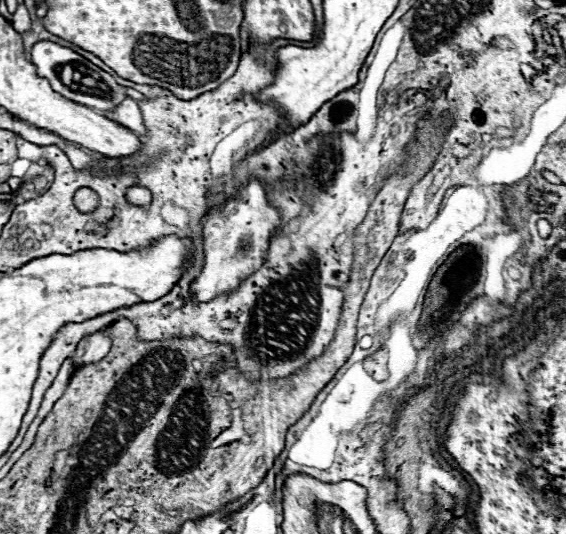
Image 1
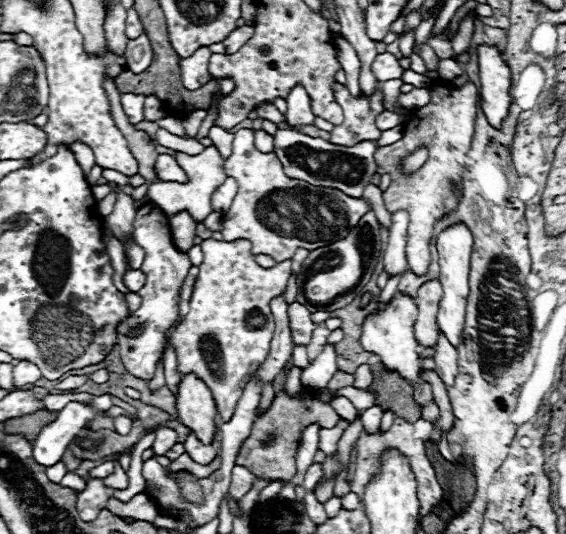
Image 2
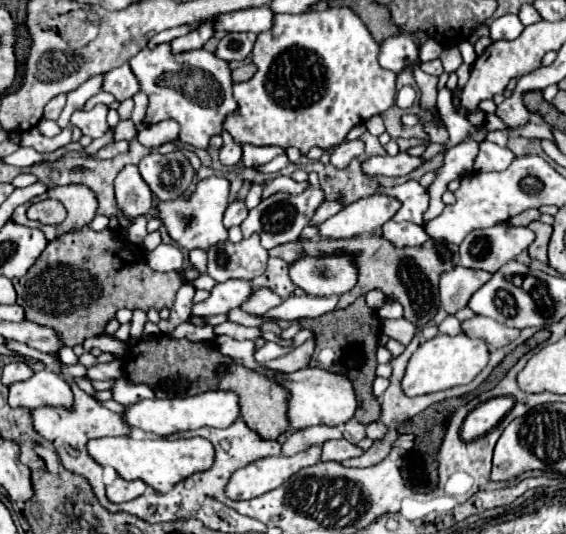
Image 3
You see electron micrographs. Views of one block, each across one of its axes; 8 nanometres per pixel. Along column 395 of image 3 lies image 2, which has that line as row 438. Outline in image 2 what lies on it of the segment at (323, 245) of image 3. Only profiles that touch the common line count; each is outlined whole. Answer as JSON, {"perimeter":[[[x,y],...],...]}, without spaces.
{"perimeter":[[[280,390],[280,392],[282,394],[274,400],[272,408],[252,424],[252,432],[250,432],[248,440],[244,440],[244,444],[240,448],[240,456],[236,458],[236,464],[246,466],[258,478],[292,480],[296,474],[294,456],[296,456],[296,448],[298,448],[302,430],[312,422],[320,422],[322,428],[332,428],[338,424],[340,416],[330,408],[330,404],[324,404],[324,402],[312,398],[310,394],[304,398],[290,398],[290,396],[284,396],[286,394],[284,390]]]}

